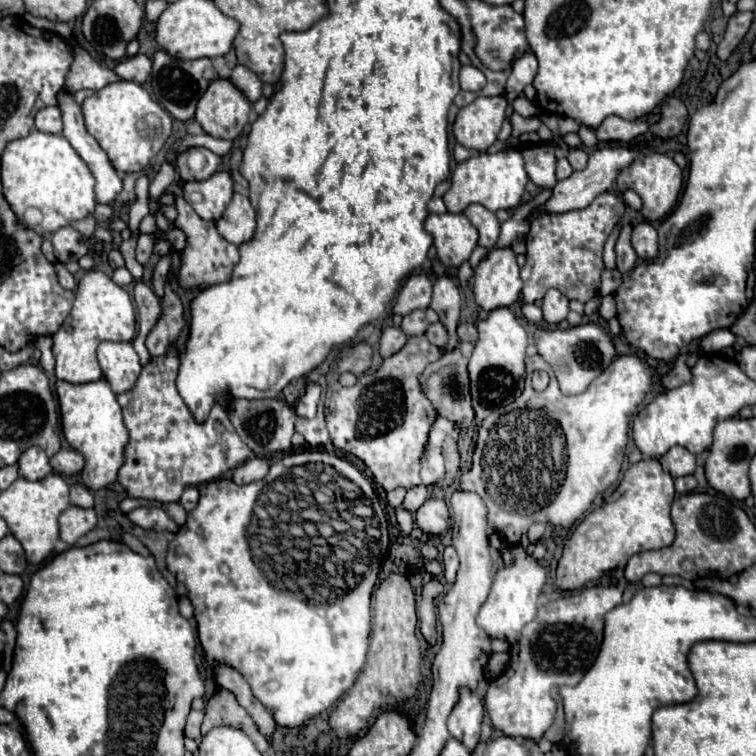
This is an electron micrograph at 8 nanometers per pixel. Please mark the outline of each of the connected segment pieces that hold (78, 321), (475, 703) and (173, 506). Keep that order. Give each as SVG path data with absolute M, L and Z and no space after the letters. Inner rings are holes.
M89 270L77 286L73 310L63 326L53 334L55 376L71 384L85 384L101 378L101 368L95 356L95 348L103 340L131 342L135 336L135 312L129 294L117 286L107 274Z
M461 686L459 688L459 700L449 714L447 728L453 738L461 740L467 748L475 748L479 744L481 734L481 722L483 722L483 702L477 696L475 690Z
M171 502L171 504L159 504L179 526L183 526L185 524L185 518L187 518L187 512L185 512L185 508L181 506L181 504L177 504L177 502Z

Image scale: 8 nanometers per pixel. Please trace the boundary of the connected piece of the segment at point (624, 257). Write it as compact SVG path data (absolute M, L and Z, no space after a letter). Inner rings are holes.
M623 224L619 240L617 240L617 246L615 246L615 252L617 252L617 270L621 270L623 274L631 272L631 268L637 262L637 254L635 254L635 250L631 246L631 230L633 230L631 224Z

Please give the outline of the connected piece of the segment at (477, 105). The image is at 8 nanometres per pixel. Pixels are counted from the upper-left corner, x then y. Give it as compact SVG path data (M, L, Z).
M481 96L479 100L459 110L453 122L455 140L469 150L485 152L497 140L497 134L505 120L505 110L507 110L505 96L493 98Z

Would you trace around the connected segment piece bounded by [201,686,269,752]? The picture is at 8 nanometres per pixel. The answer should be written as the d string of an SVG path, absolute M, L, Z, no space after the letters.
M217 686L215 692L211 694L211 698L207 700L201 734L207 734L211 728L215 728L219 724L231 724L235 728L243 728L243 732L247 732L251 736L251 740L255 742L255 746L261 752L265 752L269 746L267 738L259 732L259 728L255 726L253 718L247 714L247 710L243 706L239 706L237 698L221 686Z

